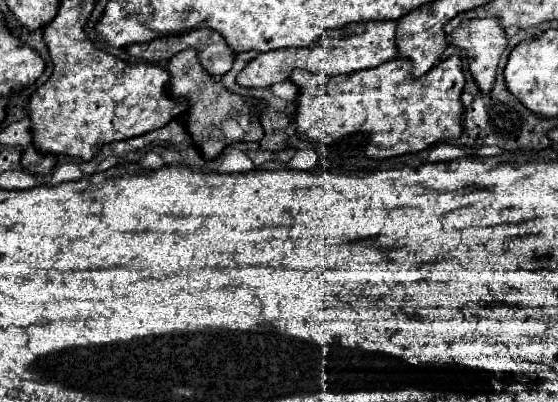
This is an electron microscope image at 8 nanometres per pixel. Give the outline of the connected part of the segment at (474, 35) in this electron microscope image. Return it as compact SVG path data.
M493 18L465 20L451 32L451 44L465 52L481 94L489 94L495 84L499 58L507 48L507 34L501 24Z

